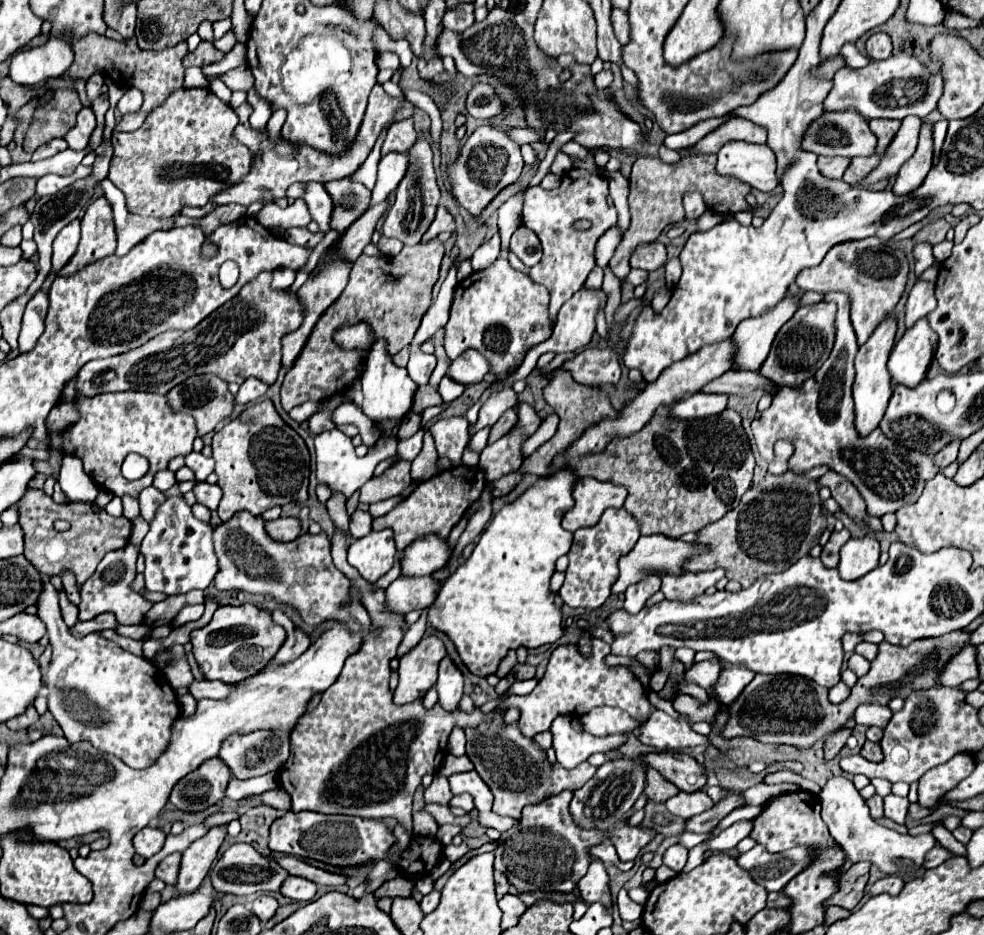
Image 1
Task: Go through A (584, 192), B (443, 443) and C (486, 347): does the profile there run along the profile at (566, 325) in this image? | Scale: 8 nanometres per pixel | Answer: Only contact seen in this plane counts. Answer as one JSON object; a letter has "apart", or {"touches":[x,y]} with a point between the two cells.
{"A":{"touches":[566,301]},"B":{"touches":[467,421]},"C":{"touches":[536,344]}}

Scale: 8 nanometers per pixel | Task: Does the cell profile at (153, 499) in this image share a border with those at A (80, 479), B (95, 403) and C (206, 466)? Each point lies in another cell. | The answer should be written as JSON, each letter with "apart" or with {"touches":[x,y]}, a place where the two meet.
{"A":"apart","B":{"touches":[142,490]},"C":"apart"}

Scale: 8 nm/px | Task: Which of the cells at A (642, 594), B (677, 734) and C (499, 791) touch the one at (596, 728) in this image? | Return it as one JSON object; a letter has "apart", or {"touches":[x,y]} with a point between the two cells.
{"A":"apart","B":{"touches":[641,724]},"C":"apart"}

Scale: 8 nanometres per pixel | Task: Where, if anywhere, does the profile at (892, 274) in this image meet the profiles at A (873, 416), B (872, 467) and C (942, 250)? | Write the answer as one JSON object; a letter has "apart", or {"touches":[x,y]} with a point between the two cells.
{"A":{"touches":[876,327]},"B":{"touches":[849,312]},"C":"apart"}

